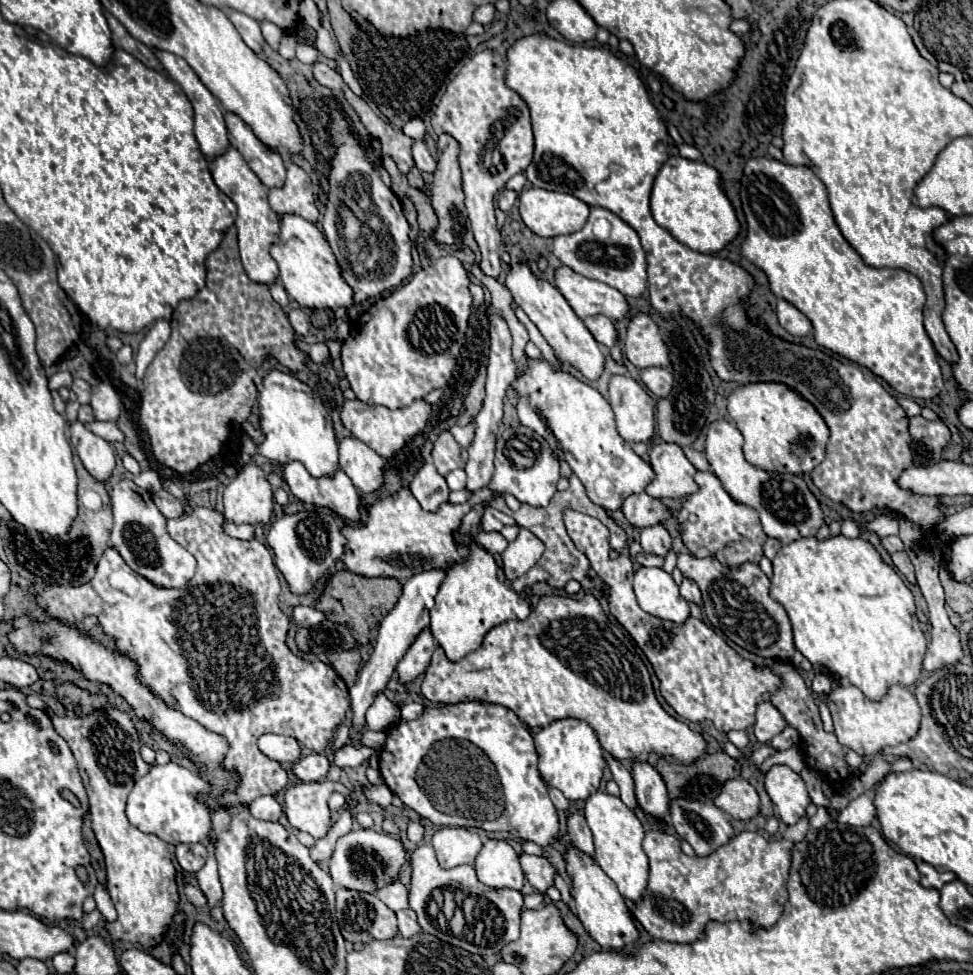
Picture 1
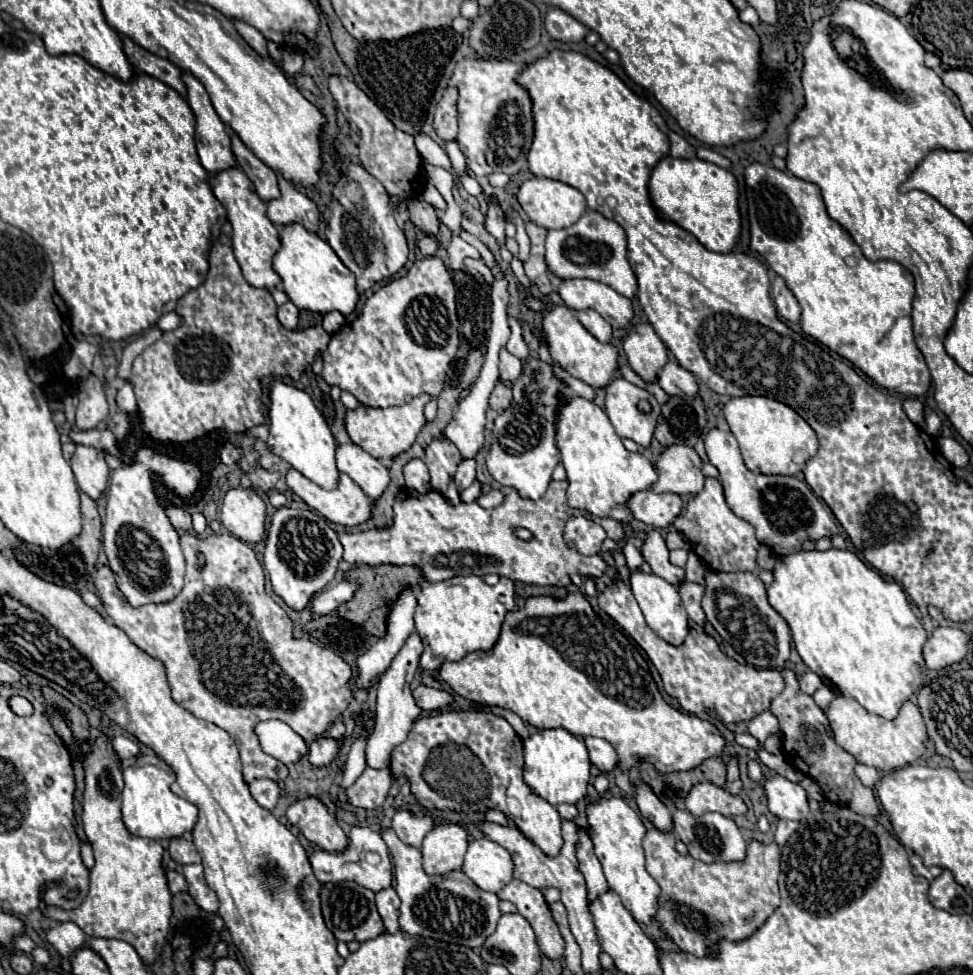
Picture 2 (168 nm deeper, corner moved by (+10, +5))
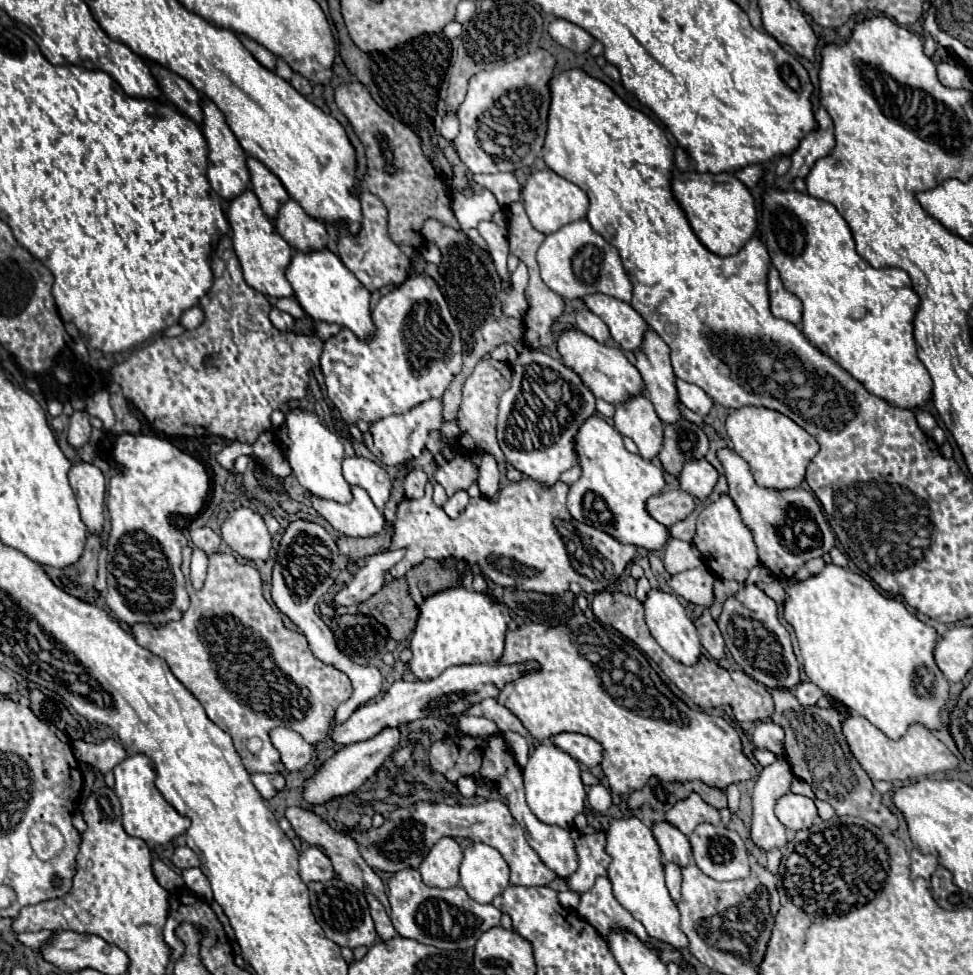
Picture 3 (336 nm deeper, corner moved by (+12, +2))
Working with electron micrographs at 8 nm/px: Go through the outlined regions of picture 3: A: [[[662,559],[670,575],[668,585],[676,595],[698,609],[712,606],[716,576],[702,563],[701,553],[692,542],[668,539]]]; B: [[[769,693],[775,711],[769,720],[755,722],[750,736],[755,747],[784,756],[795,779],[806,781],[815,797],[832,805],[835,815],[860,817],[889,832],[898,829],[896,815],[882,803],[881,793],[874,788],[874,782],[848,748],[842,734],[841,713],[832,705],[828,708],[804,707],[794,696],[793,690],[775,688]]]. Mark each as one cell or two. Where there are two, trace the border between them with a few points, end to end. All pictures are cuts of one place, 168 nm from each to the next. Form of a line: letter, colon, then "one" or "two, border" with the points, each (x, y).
A: two, border (701, 562), (698, 566), (670, 575)
B: two, border (770, 718), (784, 734), (783, 755)

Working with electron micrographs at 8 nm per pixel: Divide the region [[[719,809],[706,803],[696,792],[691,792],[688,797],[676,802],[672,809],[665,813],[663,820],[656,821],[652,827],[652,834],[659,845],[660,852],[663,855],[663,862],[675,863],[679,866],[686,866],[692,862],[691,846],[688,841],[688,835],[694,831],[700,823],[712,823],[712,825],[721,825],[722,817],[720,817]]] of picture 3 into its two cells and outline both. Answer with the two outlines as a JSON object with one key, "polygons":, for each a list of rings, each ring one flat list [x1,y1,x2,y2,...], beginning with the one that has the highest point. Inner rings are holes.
{"polygons":[[[691,792,688,797,677,801,676,805,665,813,663,820,675,825,688,836,700,823,721,825,723,822,720,816,719,809,706,803,698,793]],[[666,820,656,821,653,826,651,831,659,845,664,863,672,861,676,865,686,866,692,862,687,835]]]}

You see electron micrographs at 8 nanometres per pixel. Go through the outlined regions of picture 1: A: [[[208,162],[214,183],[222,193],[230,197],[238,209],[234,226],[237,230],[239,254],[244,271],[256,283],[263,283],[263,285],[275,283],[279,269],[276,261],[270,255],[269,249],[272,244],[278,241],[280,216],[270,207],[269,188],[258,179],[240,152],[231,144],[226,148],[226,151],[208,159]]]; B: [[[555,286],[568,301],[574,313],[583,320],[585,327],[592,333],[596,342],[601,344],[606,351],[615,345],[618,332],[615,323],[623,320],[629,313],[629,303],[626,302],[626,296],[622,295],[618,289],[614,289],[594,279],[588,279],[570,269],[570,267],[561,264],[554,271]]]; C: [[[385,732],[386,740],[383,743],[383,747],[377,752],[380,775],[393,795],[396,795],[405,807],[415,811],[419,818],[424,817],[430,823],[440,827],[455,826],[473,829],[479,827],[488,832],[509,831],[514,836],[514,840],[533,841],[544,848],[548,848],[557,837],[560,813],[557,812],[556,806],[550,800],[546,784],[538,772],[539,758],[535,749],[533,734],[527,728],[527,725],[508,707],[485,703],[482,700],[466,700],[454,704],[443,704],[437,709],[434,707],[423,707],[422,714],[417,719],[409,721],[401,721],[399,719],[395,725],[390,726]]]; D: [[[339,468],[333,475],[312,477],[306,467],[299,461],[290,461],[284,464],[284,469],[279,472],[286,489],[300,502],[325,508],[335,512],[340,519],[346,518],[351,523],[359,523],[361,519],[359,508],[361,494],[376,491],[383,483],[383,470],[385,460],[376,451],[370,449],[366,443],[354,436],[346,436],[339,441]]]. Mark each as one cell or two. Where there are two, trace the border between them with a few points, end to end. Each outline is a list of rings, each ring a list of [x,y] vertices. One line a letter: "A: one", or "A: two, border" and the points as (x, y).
A: one
B: two, border (583, 320), (587, 316), (599, 313), (604, 314), (614, 323)
C: one
D: two, border (339, 468), (350, 480), (361, 493)

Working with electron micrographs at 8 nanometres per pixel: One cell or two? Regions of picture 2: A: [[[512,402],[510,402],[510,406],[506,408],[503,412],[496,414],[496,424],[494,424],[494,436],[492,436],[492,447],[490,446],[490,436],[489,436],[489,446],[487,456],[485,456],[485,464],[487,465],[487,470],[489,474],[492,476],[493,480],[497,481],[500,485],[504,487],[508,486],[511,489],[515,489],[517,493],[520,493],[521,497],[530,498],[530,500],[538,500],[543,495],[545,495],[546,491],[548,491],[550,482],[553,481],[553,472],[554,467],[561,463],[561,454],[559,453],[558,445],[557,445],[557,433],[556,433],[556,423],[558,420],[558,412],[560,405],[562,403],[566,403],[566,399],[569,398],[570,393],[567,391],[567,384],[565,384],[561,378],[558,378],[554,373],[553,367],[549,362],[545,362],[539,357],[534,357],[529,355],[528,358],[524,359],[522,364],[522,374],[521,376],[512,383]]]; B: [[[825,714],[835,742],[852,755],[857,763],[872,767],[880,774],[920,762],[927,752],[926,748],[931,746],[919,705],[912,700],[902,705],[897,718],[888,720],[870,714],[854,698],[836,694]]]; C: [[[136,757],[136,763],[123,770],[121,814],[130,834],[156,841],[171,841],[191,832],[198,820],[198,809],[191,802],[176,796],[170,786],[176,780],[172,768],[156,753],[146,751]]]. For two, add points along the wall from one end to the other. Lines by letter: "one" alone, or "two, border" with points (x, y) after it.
A: one
B: one
C: one

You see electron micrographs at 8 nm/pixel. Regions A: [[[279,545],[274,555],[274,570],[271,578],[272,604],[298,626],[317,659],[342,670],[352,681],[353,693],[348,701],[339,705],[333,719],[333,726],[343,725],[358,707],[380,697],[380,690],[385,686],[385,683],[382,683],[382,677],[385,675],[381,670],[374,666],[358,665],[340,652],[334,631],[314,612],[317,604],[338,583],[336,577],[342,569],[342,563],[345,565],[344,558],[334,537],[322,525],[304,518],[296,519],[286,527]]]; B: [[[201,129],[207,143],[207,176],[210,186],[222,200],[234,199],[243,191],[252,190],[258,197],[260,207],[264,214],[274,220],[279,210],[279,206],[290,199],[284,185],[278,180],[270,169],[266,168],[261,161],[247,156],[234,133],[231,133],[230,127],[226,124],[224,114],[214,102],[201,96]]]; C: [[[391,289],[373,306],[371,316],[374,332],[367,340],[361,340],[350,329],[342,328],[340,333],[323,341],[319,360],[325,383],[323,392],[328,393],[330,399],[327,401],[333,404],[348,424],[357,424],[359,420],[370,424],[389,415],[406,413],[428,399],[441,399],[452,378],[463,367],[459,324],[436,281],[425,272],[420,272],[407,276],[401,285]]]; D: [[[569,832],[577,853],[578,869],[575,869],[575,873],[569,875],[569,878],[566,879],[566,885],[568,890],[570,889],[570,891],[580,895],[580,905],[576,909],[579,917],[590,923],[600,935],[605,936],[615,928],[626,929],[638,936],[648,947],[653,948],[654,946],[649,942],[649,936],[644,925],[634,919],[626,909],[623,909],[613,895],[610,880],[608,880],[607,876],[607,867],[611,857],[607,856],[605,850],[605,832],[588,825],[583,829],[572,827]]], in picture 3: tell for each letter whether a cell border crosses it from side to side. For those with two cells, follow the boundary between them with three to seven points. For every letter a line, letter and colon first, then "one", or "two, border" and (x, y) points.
A: one
B: two, border (247, 156), (245, 164), (249, 174), (250, 188)
C: one
D: two, border (606, 876), (600, 875), (587, 890), (579, 894)

